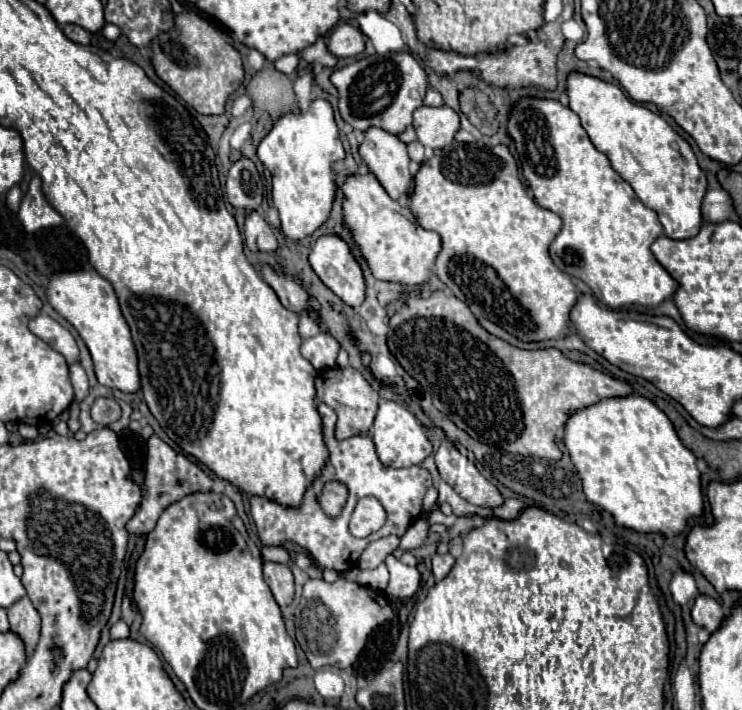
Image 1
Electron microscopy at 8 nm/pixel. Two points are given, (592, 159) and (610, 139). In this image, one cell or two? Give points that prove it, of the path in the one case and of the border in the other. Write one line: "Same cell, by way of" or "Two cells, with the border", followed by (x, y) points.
Two cells, with the border (578, 116), (584, 130), (586, 130), (590, 140), (592, 140), (592, 144), (600, 152), (606, 154), (616, 174), (619, 174), (622, 180), (626, 182)

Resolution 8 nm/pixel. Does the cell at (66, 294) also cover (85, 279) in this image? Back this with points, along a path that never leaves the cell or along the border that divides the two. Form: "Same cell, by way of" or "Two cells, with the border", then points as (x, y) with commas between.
Same cell, by way of (74, 279)

